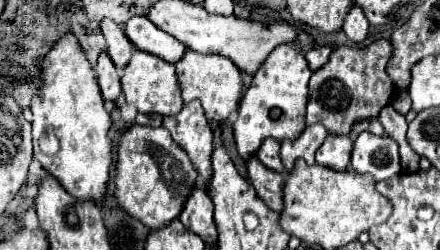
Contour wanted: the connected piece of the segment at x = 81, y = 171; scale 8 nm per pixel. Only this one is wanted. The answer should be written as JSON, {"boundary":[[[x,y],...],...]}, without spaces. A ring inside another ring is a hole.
{"boundary":[[[65,34],[63,40],[55,42],[43,60],[41,82],[43,86],[31,102],[35,158],[71,196],[81,202],[103,204],[113,164],[113,144],[107,136],[111,116],[103,106],[95,72],[75,36]]]}

